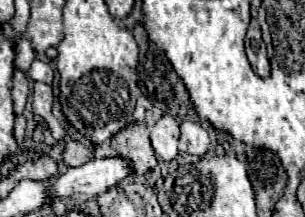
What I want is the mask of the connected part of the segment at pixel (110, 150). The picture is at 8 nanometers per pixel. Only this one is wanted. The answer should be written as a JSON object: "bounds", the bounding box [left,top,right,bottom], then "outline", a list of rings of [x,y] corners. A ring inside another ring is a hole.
{"bounds":[96,121,158,173],"outline":[[[132,121],[128,127],[120,129],[116,135],[112,135],[110,147],[100,147],[100,151],[96,151],[96,155],[98,157],[124,155],[132,161],[134,173],[146,173],[158,165],[150,139],[148,139],[148,129],[140,121]]]}

